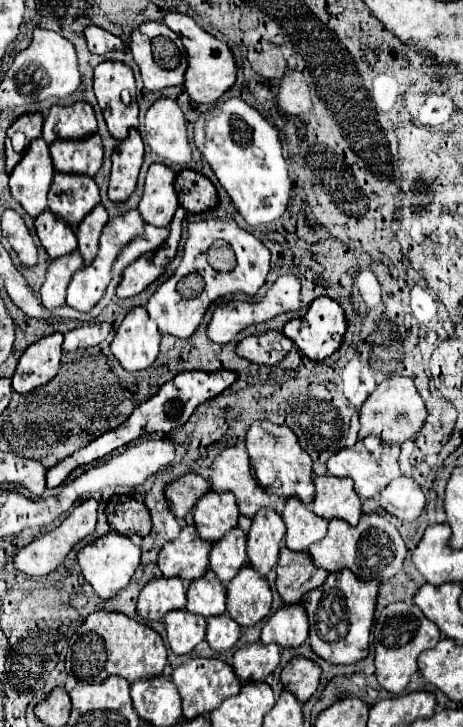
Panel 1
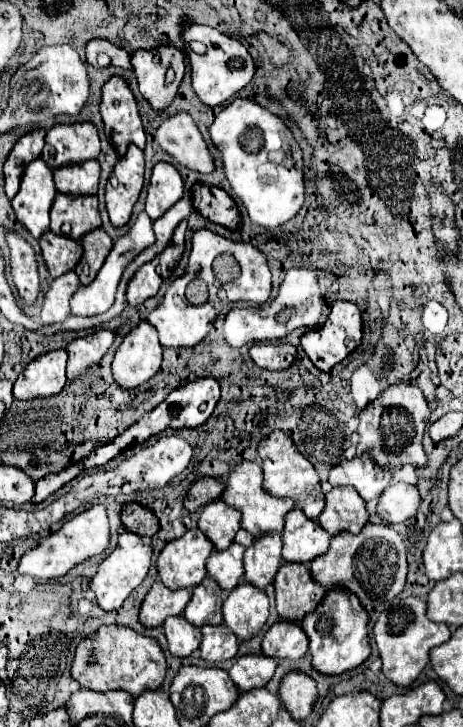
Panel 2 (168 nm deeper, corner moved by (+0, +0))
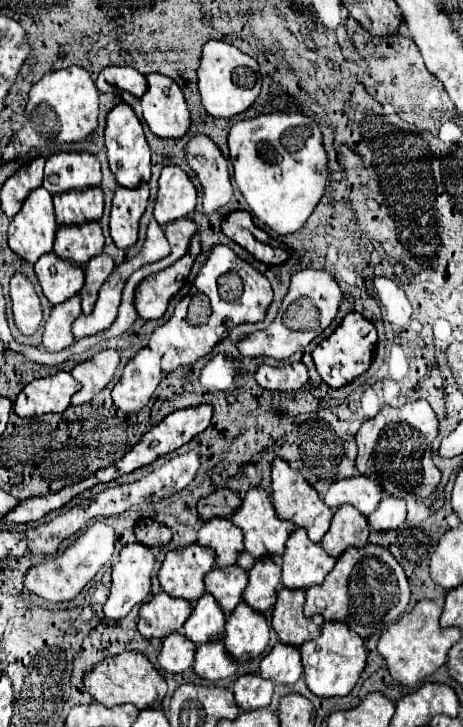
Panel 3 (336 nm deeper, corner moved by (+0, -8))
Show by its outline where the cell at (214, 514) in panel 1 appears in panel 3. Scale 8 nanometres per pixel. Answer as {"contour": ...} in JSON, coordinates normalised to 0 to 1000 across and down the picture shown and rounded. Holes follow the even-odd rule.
{"contour":[[[462,711],[428,730],[428,750],[454,752],[467,761],[467,780],[484,783],[510,777],[514,763],[527,758],[527,733],[501,717]]]}

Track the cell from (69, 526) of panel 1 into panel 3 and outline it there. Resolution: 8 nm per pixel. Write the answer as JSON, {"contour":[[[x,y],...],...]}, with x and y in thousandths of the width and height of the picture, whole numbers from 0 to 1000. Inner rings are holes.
{"contour":[[[229,719],[194,722],[156,747],[156,752],[147,752],[134,763],[99,769],[86,777],[69,780],[52,794],[52,807],[65,816],[73,816],[73,818],[82,818],[82,821],[91,821],[91,824],[99,824],[108,829],[138,829],[138,827],[164,824],[164,818],[212,788],[212,783],[229,772],[238,772],[238,766],[246,761],[246,744],[251,744],[251,736],[246,736],[246,728],[238,722],[229,722]]]}

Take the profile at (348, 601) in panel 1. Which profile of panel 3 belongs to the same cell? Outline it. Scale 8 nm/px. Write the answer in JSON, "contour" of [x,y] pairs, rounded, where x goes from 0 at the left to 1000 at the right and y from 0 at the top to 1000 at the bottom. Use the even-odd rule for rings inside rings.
{"contour":[[[713,854],[695,862],[695,871],[687,879],[665,882],[648,890],[652,898],[652,915],[657,915],[657,934],[665,948],[691,959],[743,959],[752,956],[769,937],[778,934],[778,926],[790,915],[790,895],[786,895],[786,882],[778,876],[765,876],[739,854]]]}

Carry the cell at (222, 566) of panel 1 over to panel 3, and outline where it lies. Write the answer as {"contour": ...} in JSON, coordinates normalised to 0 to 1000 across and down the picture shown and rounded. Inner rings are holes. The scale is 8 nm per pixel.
{"contour":[[[501,777],[497,783],[458,783],[441,794],[441,802],[445,813],[462,818],[475,838],[497,846],[523,827],[523,813],[536,805],[536,788],[514,777]]]}

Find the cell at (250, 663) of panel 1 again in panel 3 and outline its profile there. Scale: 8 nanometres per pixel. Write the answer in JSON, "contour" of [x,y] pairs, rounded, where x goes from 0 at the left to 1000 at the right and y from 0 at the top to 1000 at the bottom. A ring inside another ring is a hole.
{"contour":[[[523,928],[505,939],[505,961],[518,978],[549,978],[583,970],[592,939],[562,928]]]}

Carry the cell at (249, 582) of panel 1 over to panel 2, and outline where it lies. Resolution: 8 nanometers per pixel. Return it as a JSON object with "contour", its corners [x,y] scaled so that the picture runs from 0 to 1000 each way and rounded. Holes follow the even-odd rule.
{"contour":[[[523,799],[484,824],[484,860],[518,879],[549,876],[579,851],[579,818]]]}

